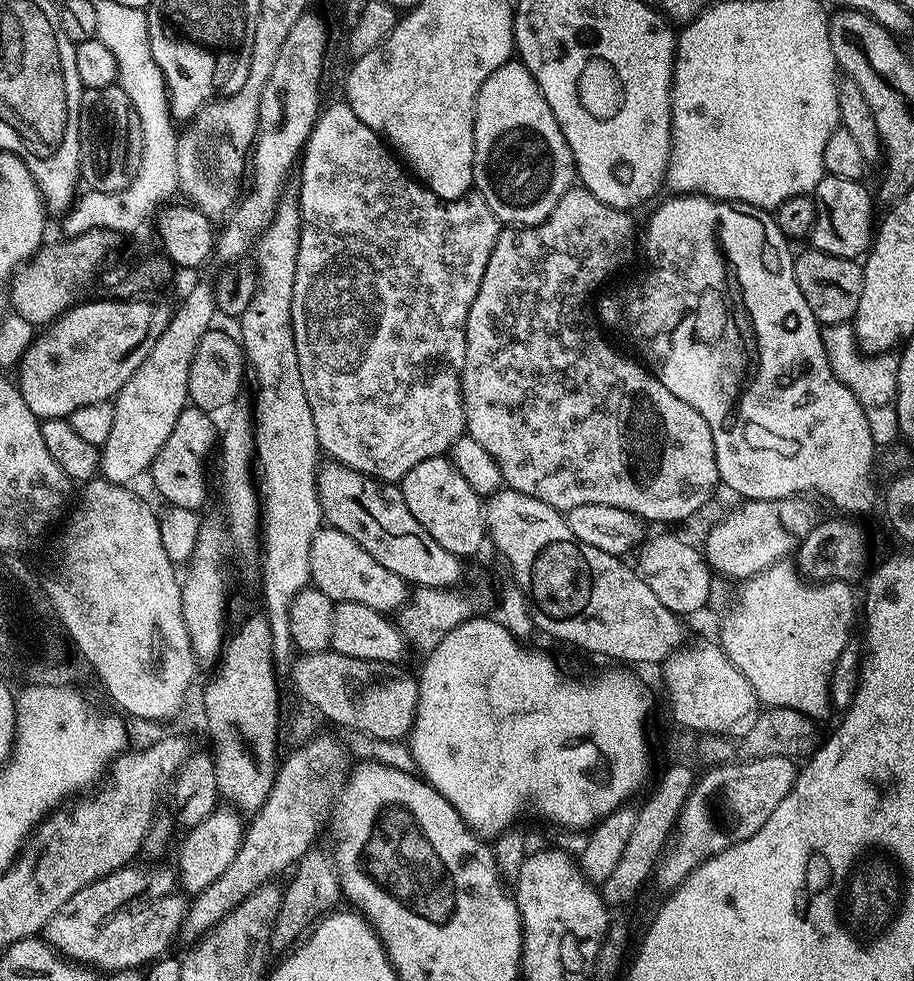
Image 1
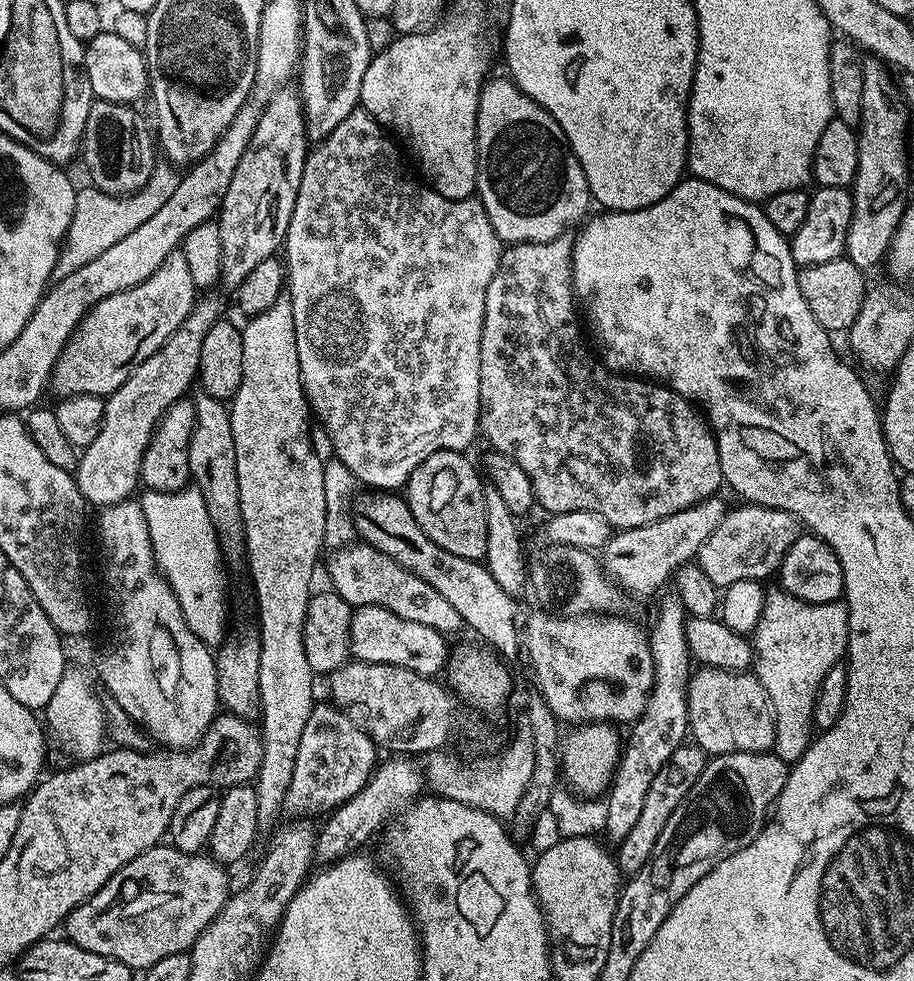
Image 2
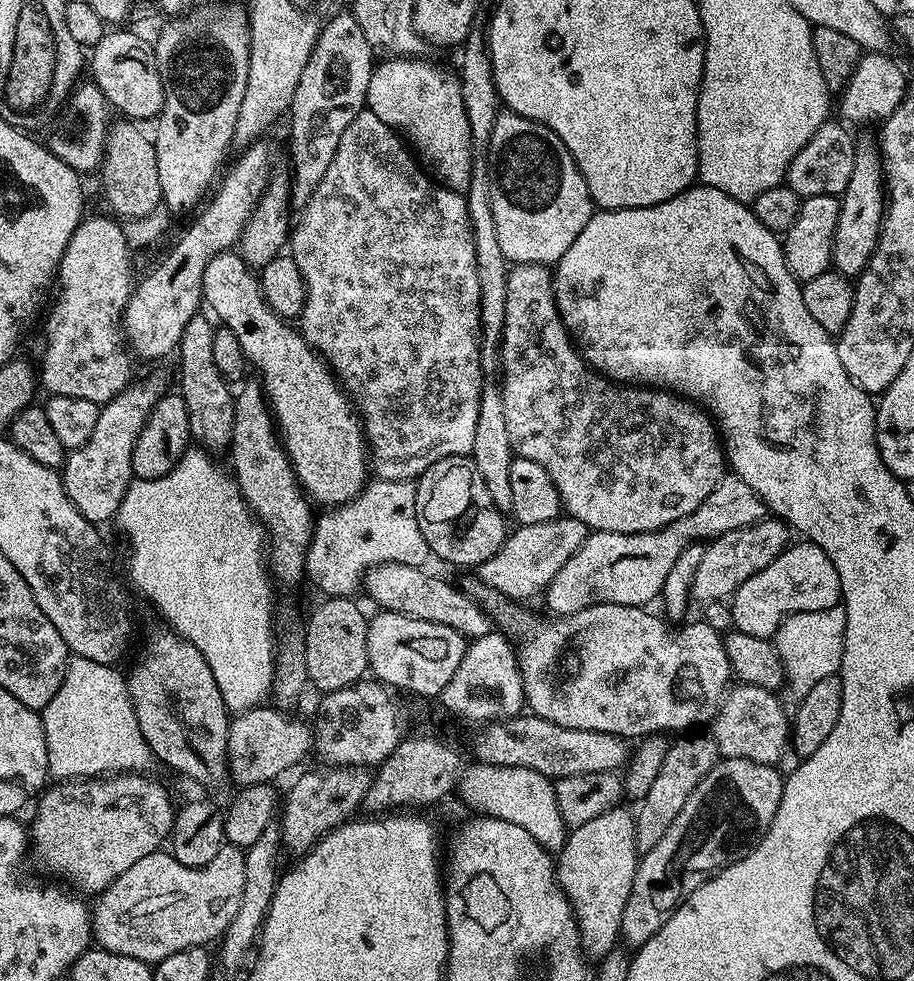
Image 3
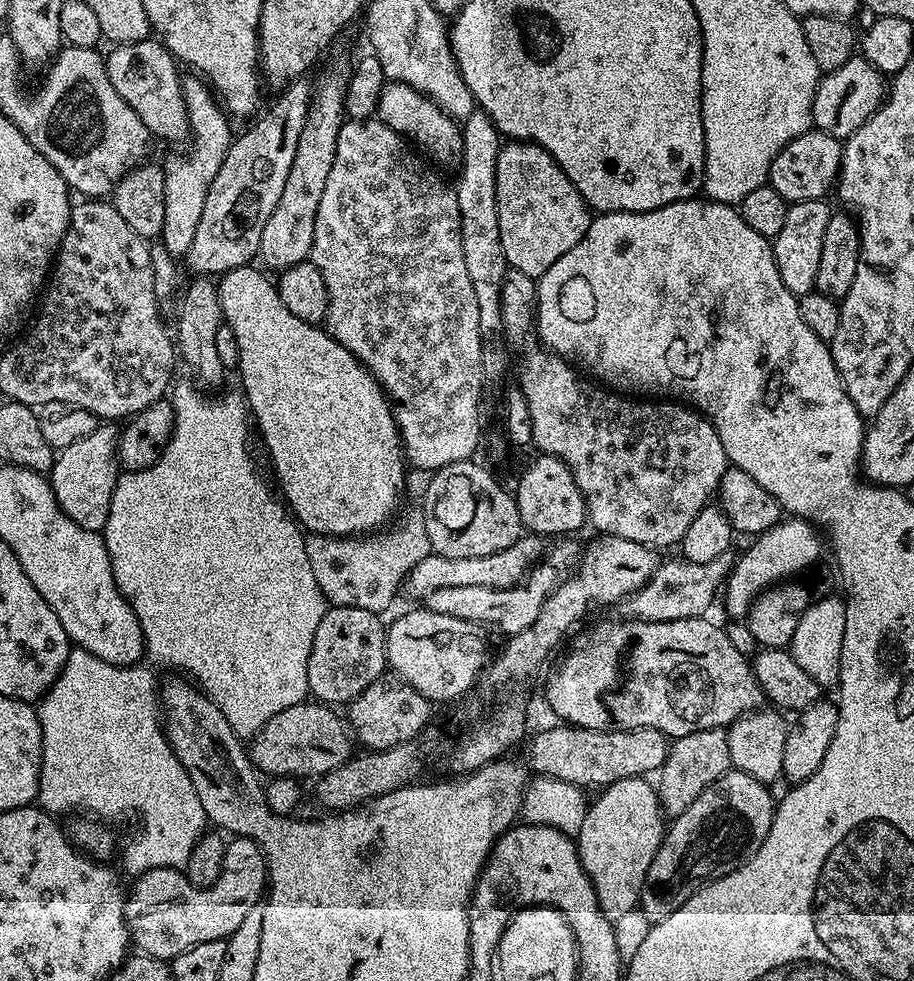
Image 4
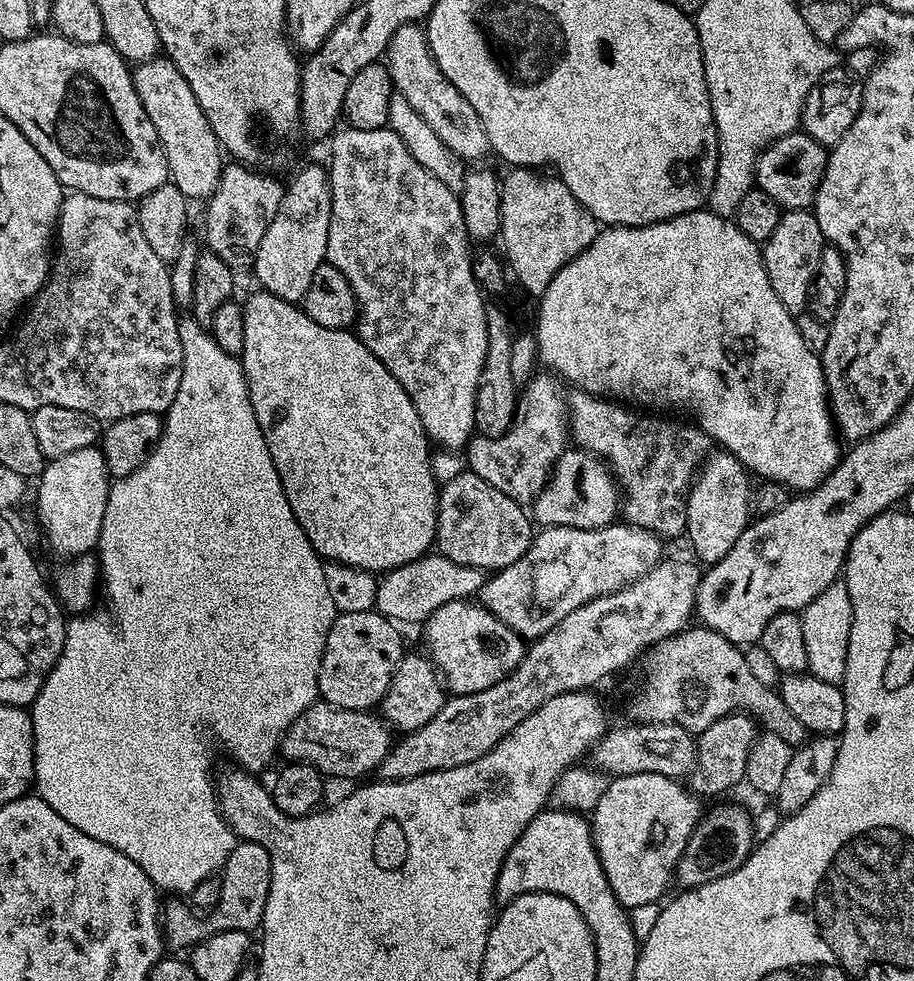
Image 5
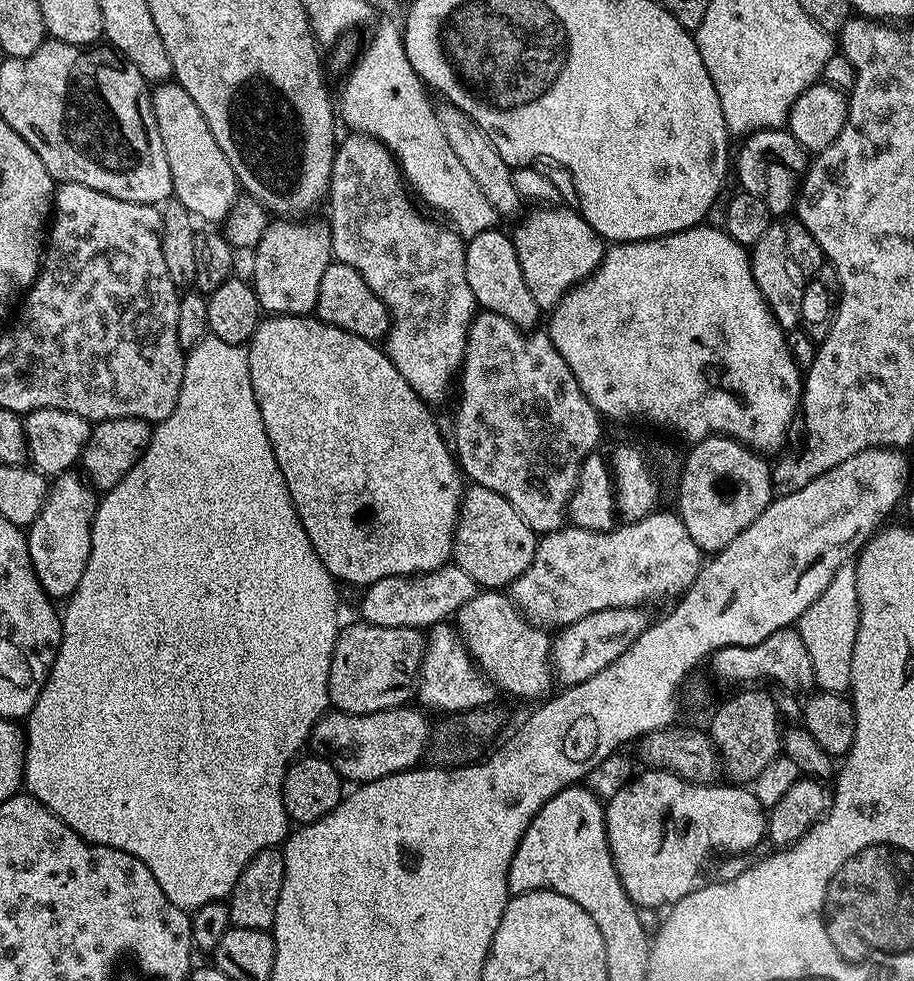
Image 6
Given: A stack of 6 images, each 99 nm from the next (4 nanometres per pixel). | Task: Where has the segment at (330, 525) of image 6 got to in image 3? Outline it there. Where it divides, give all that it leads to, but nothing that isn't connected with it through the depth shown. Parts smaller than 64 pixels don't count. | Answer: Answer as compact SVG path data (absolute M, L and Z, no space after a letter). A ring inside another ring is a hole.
M239 251L214 253L210 262L206 262L206 270L202 270L202 290L203 303L212 307L211 315L217 321L220 319L219 323L223 327L234 330L234 338L238 338L242 346L245 361L251 367L253 364L264 375L264 395L272 409L278 435L305 496L317 505L324 504L322 506L341 505L354 499L370 480L370 449L366 443L361 417L354 411L348 393L341 388L340 381L328 367L328 361L304 341L300 331L277 312L273 312L264 301L257 273L249 268L248 263L240 257Z

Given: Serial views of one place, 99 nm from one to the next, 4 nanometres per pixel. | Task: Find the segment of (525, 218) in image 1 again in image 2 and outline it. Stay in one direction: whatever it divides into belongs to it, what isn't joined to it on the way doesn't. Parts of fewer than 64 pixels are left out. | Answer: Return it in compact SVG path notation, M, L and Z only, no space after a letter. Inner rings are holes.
M510 78L489 79L480 89L478 114L474 118L476 141L476 191L484 204L486 214L505 245L550 242L569 231L575 220L585 219L584 211L590 205L586 174L572 153L569 140L550 117L548 111L538 106L528 95L522 94Z

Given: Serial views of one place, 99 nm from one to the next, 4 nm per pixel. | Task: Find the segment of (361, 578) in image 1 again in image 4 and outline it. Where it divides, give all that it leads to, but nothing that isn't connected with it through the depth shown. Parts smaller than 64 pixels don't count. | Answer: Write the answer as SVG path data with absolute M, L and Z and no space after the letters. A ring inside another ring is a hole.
M560 552L552 564L537 563L513 588L491 588L490 586L444 586L423 597L423 607L434 614L450 614L450 618L462 618L489 629L497 628L505 637L522 634L522 630L532 627L532 623L542 610L546 598L556 589L562 579L560 568L566 567L568 556Z

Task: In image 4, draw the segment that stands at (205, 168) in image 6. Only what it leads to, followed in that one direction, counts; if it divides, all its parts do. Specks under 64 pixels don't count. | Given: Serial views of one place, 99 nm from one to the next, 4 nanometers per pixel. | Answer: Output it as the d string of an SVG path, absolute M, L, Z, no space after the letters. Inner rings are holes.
M149 38L134 44L117 45L111 50L110 54L107 53L105 64L114 90L117 90L119 96L124 98L127 105L138 114L138 118L142 119L153 137L158 136L168 142L180 142L183 139L185 141L189 137L190 130L188 111L181 90L183 81L176 70L178 69L177 61L168 48L161 41Z

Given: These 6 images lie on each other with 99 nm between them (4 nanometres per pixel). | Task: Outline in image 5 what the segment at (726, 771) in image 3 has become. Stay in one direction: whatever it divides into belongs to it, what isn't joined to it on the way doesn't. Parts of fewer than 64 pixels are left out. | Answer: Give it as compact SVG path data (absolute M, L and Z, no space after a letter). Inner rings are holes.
M720 804L701 815L695 830L690 834L690 842L686 842L686 850L682 850L680 861L676 867L675 883L681 889L697 888L706 882L714 882L742 866L752 853L752 820L744 808L736 804Z

